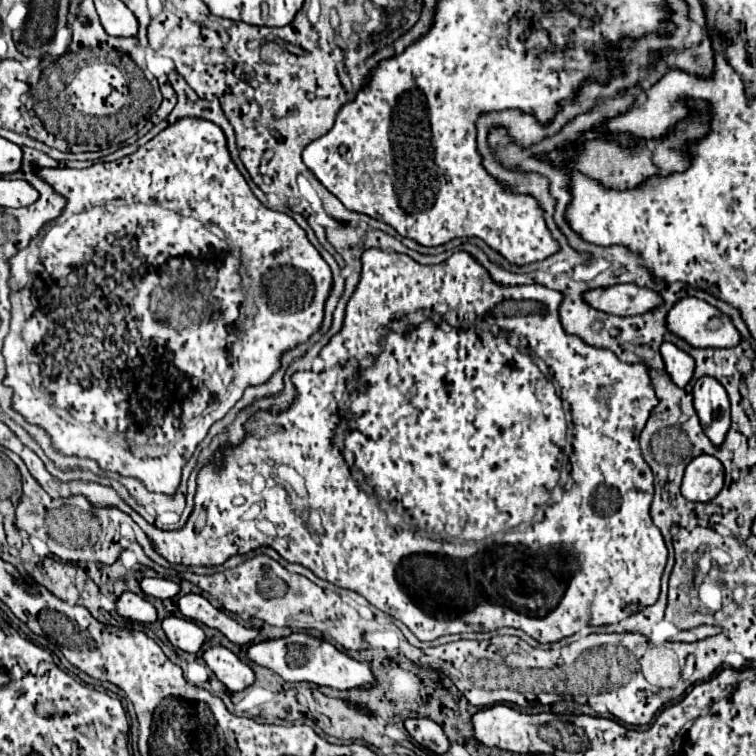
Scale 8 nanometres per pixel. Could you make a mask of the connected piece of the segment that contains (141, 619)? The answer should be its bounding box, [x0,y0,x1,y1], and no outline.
[116,593,156,623]

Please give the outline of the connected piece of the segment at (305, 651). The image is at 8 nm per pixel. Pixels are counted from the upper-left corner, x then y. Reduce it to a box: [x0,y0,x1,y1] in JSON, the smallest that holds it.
[246,633,374,689]

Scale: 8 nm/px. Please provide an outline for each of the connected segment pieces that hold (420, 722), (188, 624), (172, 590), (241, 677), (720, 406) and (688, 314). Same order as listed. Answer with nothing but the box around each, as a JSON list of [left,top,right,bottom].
[[406,719,448,753],[162,617,204,653],[140,579,180,599],[202,647,254,693],[694,377,730,445],[666,297,740,347]]

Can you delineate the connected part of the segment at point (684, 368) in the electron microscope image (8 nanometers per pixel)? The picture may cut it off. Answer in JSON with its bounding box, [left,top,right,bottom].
[660,343,694,387]

